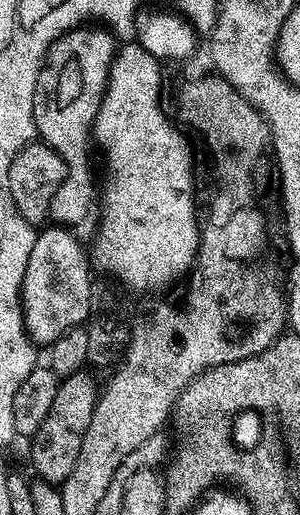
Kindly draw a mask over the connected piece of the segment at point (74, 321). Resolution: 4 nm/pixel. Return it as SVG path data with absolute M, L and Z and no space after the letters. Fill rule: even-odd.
M44 227L44 232L40 231L36 235L33 250L29 250L29 266L25 266L23 279L23 324L27 327L28 336L39 346L50 346L70 328L86 325L87 318L91 315L93 283L91 284L91 268L87 265L87 256L70 227L50 227Z

